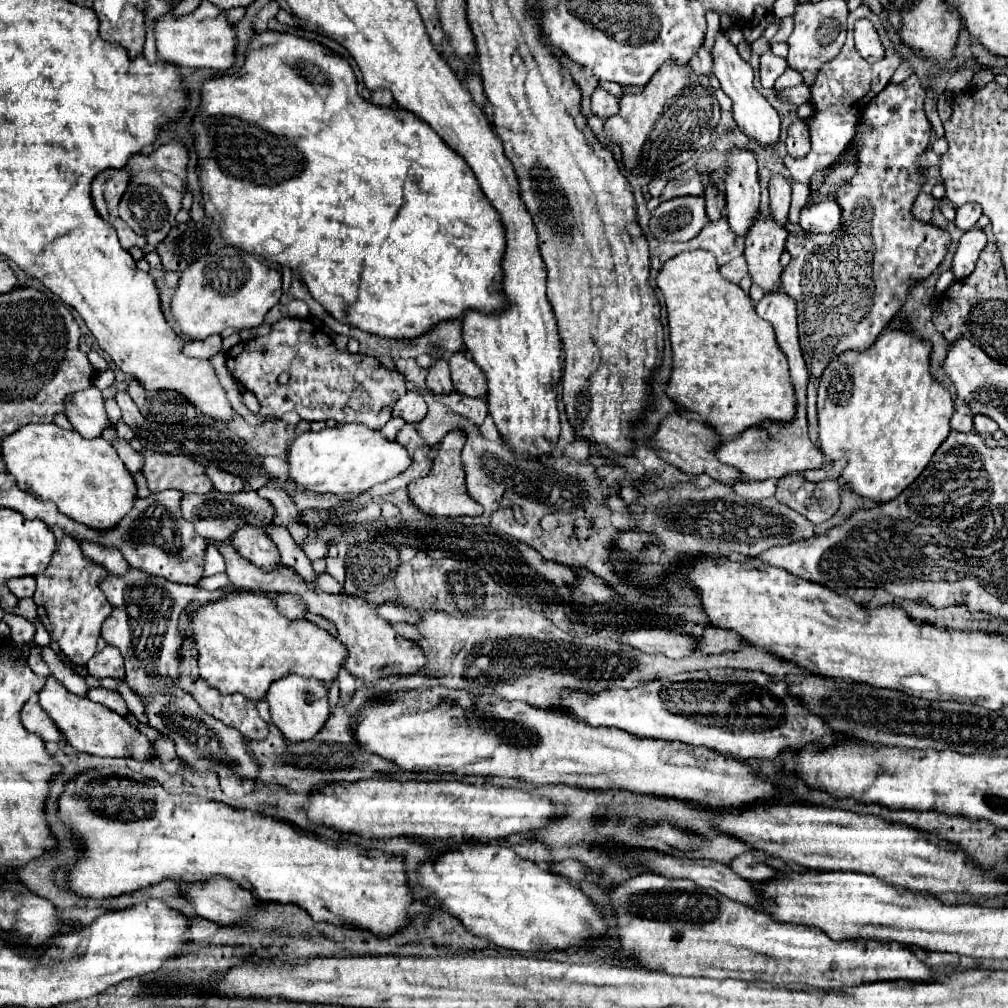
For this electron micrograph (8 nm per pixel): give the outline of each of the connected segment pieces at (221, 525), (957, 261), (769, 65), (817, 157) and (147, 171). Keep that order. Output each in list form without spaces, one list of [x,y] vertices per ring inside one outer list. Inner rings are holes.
[[[211,492],[207,496],[185,496],[181,500],[185,520],[191,520],[199,536],[209,542],[227,542],[235,530],[243,524],[255,524],[259,528],[267,528],[273,524],[275,508],[271,502],[263,500],[257,492],[239,492],[239,494],[221,494]]]
[[[971,228],[959,240],[957,254],[953,258],[953,272],[957,278],[965,278],[975,270],[977,258],[987,244],[987,236],[981,228]]]
[[[771,50],[761,54],[761,68],[759,68],[759,78],[763,88],[773,88],[775,80],[785,72],[787,60],[775,56]]]
[[[859,6],[857,10],[849,12],[849,22],[847,22],[849,30],[847,30],[847,40],[841,48],[841,52],[817,70],[815,82],[809,86],[809,90],[811,90],[809,104],[813,106],[813,116],[809,118],[811,150],[803,158],[793,158],[789,154],[783,158],[783,164],[791,172],[791,178],[797,182],[809,184],[809,178],[819,168],[827,168],[841,152],[845,152],[849,148],[849,144],[853,142],[853,136],[857,132],[857,126],[859,126],[859,120],[863,114],[863,106],[867,106],[871,102],[871,98],[875,98],[889,84],[893,72],[903,62],[903,56],[895,50],[895,46],[889,38],[883,38],[885,48],[887,48],[887,54],[883,60],[869,64],[865,58],[861,58],[861,54],[853,46],[853,24],[859,18],[869,18],[873,24],[881,24],[879,16],[873,14],[867,6]]]
[[[179,140],[159,146],[151,156],[133,156],[127,164],[131,172],[131,184],[119,204],[119,218],[135,232],[147,238],[147,244],[155,248],[165,240],[167,232],[177,224],[175,216],[181,210],[181,198],[187,192],[187,162],[189,152]]]

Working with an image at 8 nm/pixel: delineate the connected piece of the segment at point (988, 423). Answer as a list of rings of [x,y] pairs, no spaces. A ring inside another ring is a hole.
[[[977,414],[975,416],[975,430],[981,436],[991,436],[997,430],[997,424],[995,424],[995,420],[991,420],[991,418],[983,416],[983,414]]]

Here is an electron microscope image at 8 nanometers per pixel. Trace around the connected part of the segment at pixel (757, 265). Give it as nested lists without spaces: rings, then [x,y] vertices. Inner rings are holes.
[[[759,214],[745,234],[745,258],[749,266],[749,276],[765,292],[779,288],[781,264],[779,256],[785,250],[787,230],[781,224],[775,224],[773,216]]]

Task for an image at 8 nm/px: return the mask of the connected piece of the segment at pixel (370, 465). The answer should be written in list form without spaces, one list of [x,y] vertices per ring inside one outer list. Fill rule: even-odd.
[[[337,424],[297,436],[287,454],[289,476],[297,486],[319,494],[361,494],[411,466],[411,456],[397,440],[387,440],[365,424]]]

